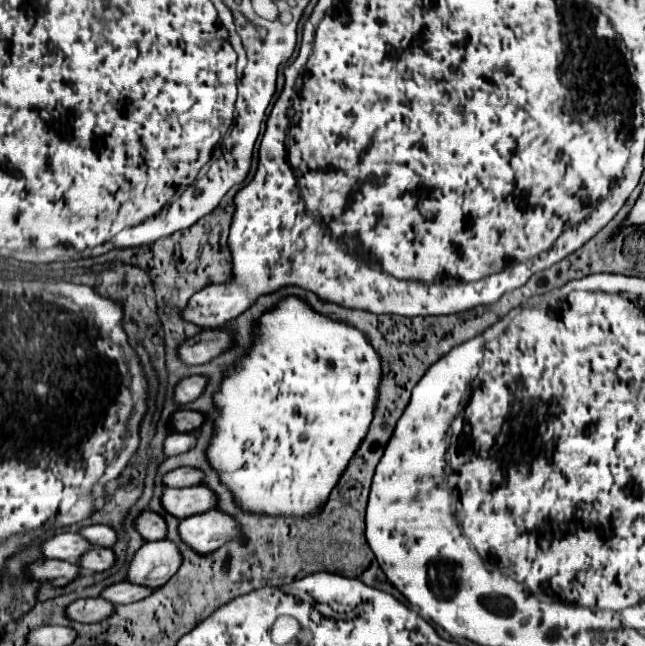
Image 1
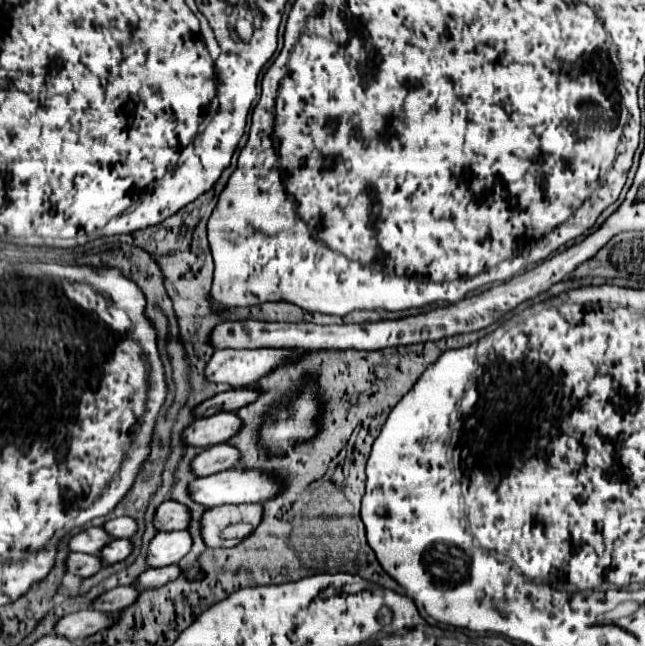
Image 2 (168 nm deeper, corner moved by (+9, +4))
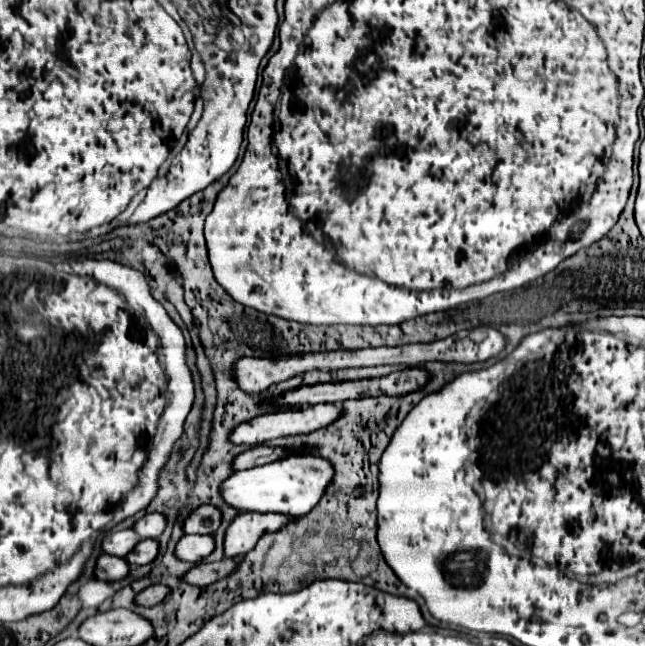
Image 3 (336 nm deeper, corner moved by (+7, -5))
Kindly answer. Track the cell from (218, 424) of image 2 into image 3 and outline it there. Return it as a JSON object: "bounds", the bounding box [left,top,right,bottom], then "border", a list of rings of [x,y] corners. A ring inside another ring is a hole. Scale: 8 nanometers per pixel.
{"bounds":[229,403,341,445],"border":[[[323,403],[323,405],[307,405],[301,409],[289,409],[289,411],[273,411],[273,413],[263,413],[257,415],[251,421],[245,421],[241,425],[235,425],[229,433],[229,441],[233,445],[263,445],[269,443],[277,437],[287,437],[287,435],[297,435],[297,433],[311,433],[319,427],[329,425],[341,415],[341,403]]]}

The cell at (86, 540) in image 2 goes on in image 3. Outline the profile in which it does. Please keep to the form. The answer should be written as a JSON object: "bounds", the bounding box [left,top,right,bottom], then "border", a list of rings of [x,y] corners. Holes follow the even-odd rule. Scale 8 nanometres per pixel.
{"bounds":[101,529,139,557],"border":[[[125,529],[117,533],[107,533],[101,541],[101,551],[107,555],[125,557],[137,543],[139,543],[139,537],[133,533],[133,529]]]}

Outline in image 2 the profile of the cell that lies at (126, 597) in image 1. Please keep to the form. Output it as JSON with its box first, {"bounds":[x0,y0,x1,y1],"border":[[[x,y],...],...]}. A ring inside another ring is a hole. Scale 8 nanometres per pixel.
{"bounds":[135,564,181,588],"border":[[[171,564],[171,566],[163,566],[163,568],[149,568],[147,572],[143,572],[139,576],[139,580],[135,582],[135,586],[143,588],[159,588],[171,580],[175,580],[181,574],[181,568]]]}

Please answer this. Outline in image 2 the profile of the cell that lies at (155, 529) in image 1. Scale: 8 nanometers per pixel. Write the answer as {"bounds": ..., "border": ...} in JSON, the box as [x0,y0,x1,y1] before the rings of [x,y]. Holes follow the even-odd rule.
{"bounds":[155,500,191,532],"border":[[[173,500],[163,502],[155,512],[155,526],[165,532],[185,530],[185,528],[189,528],[189,520],[191,520],[189,508],[185,504],[173,502]]]}

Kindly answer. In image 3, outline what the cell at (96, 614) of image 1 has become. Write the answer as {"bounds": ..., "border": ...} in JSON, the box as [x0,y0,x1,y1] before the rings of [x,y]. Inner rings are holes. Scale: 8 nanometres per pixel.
{"bounds":[135,585,169,607],"border":[[[151,585],[147,589],[143,589],[137,597],[135,597],[135,605],[143,605],[143,607],[153,607],[157,603],[163,601],[163,597],[169,593],[169,589],[165,585]]]}

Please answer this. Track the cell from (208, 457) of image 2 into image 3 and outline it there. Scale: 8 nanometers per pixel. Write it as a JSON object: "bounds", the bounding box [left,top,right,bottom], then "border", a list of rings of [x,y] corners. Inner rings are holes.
{"bounds":[233,445,285,471],"border":[[[259,445],[259,447],[247,449],[241,455],[237,455],[237,459],[233,459],[233,471],[243,471],[243,469],[259,467],[259,465],[265,465],[265,463],[271,463],[271,461],[281,459],[283,455],[285,455],[283,449]]]}

